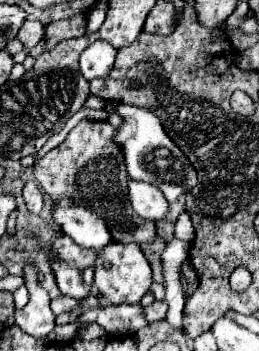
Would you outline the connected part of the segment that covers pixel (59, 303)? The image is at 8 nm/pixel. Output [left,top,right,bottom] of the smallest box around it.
[52,295,76,313]

